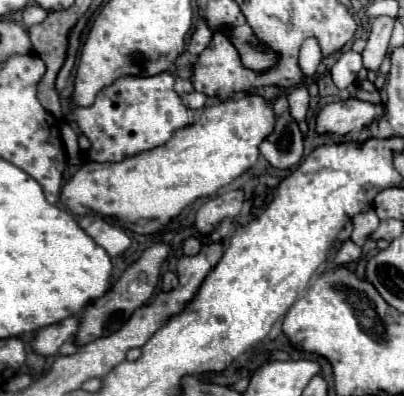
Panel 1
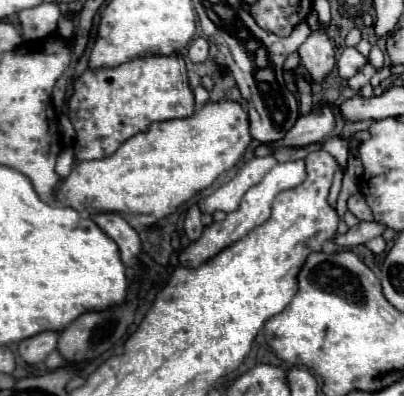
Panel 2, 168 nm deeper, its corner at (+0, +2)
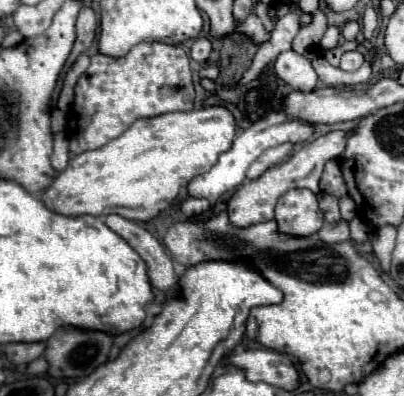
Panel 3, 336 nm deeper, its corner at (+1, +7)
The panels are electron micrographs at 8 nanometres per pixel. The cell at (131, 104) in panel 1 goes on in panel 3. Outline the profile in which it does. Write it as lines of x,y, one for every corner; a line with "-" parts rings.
139,43
135,45
125,57
109,57
103,53
97,53
91,57
91,65
87,71
79,77
75,85
75,103
69,111
69,149
73,155
99,149
107,141
119,137
133,121
141,117
157,117
171,111
191,111
193,109
193,79
191,79
191,67
189,57
181,46
165,43

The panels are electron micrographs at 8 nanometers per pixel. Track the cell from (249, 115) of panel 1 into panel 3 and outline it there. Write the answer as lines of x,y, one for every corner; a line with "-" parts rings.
205,107
205,109
187,111
187,113
165,113
149,119
137,119
123,135
111,139
101,149
85,151
71,157
67,169
57,173
51,185
43,189
41,201
53,213
67,215
67,217
101,215
103,209
107,207
145,209
151,213
151,217
145,217
143,221
149,221
153,219
153,215
165,211
175,201
175,197
179,195
179,189
187,185
191,177
211,169
217,161
217,155
227,151
233,139
235,139
235,119
225,107

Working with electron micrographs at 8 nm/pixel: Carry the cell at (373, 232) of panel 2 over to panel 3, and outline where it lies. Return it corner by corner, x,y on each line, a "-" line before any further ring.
339,221
339,223
325,223
319,231
317,231
319,239
321,241
327,241
327,243
343,243
349,239
349,225
347,221

